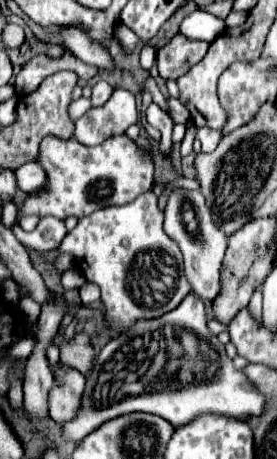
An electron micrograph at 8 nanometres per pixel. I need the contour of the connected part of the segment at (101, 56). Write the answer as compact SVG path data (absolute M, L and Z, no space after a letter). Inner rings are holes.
M66 30L66 34L62 34L62 38L66 40L68 50L72 54L76 54L78 60L82 60L86 64L94 64L98 68L104 68L106 72L114 70L114 62L104 46L82 38L82 34L78 34L78 30Z

